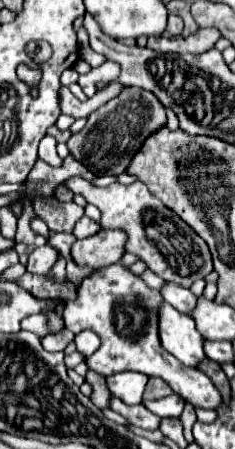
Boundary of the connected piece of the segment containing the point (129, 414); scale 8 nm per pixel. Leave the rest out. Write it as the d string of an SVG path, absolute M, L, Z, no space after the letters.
M110 397L110 409L120 413L128 423L142 427L142 429L156 429L160 425L160 417L154 415L152 411L148 411L142 403L140 405L126 405L124 401L120 401L118 397Z

